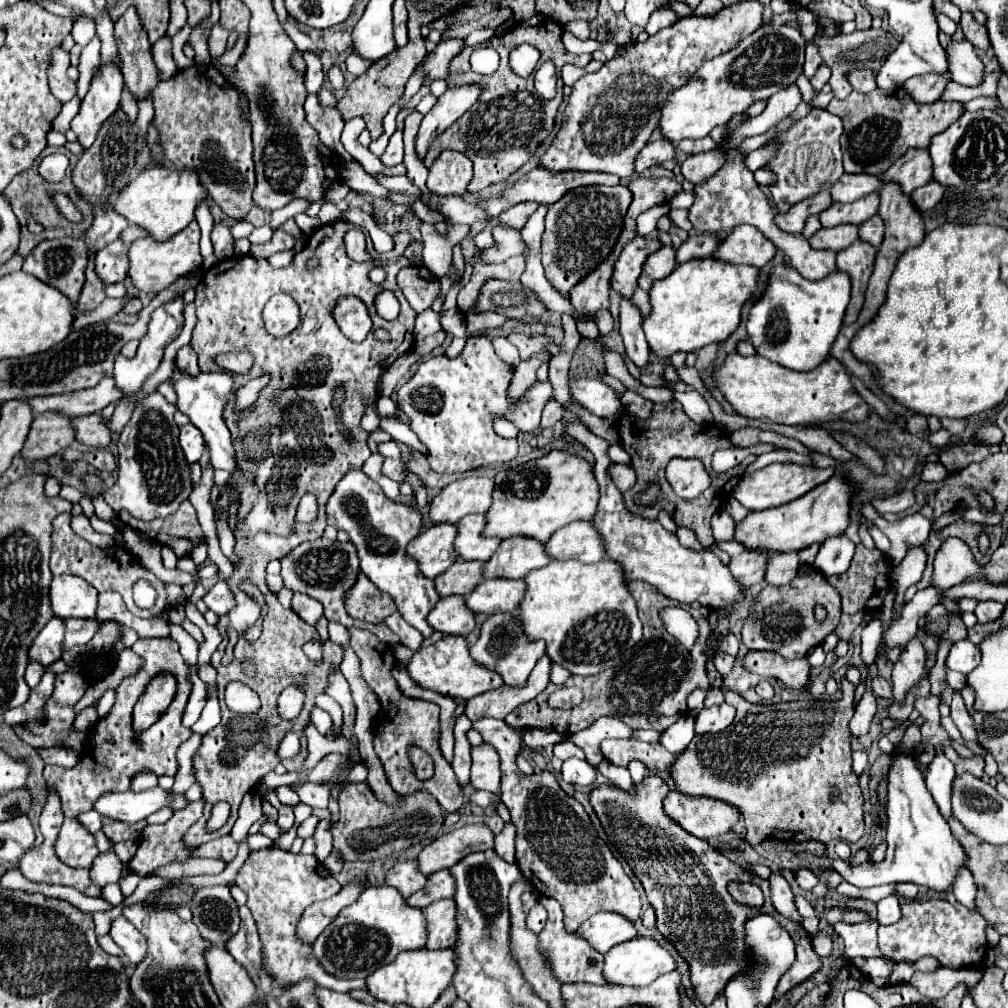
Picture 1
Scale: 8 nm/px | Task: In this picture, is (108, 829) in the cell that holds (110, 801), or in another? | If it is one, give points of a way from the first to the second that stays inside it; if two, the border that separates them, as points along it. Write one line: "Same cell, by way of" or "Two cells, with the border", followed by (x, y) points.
Two cells, with the border (102, 817), (107, 817), (113, 819), (114, 821), (126, 822), (127, 824), (136, 824), (137, 822), (146, 820)

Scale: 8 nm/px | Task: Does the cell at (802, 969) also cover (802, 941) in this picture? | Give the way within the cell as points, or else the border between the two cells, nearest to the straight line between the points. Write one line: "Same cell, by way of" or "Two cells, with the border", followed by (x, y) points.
Same cell, by way of (803, 955)

